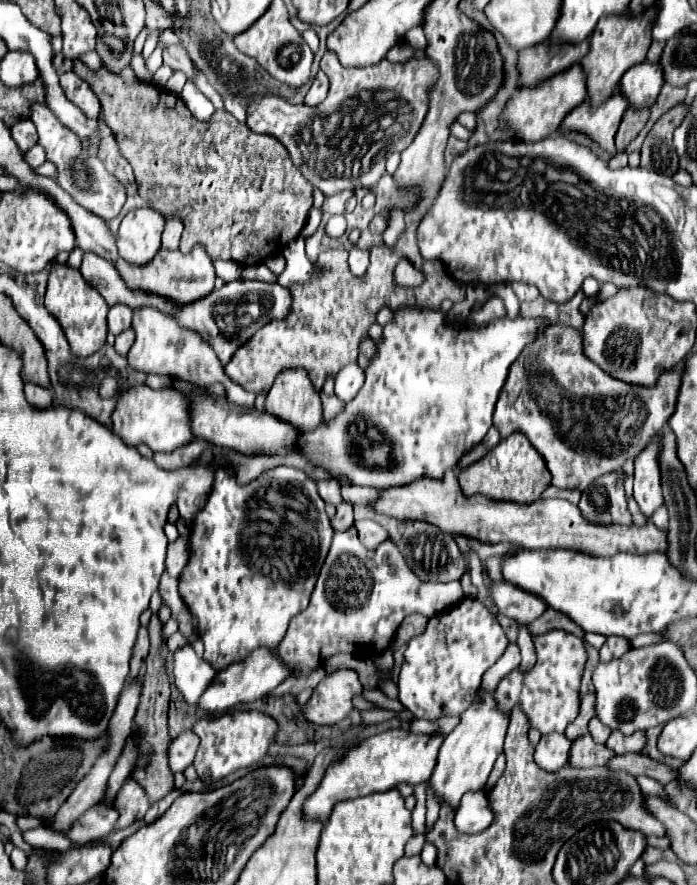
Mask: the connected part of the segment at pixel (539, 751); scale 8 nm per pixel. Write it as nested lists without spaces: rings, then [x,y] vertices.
[[[546,734],[536,746],[534,762],[546,772],[556,772],[568,764],[570,744],[564,734]]]

